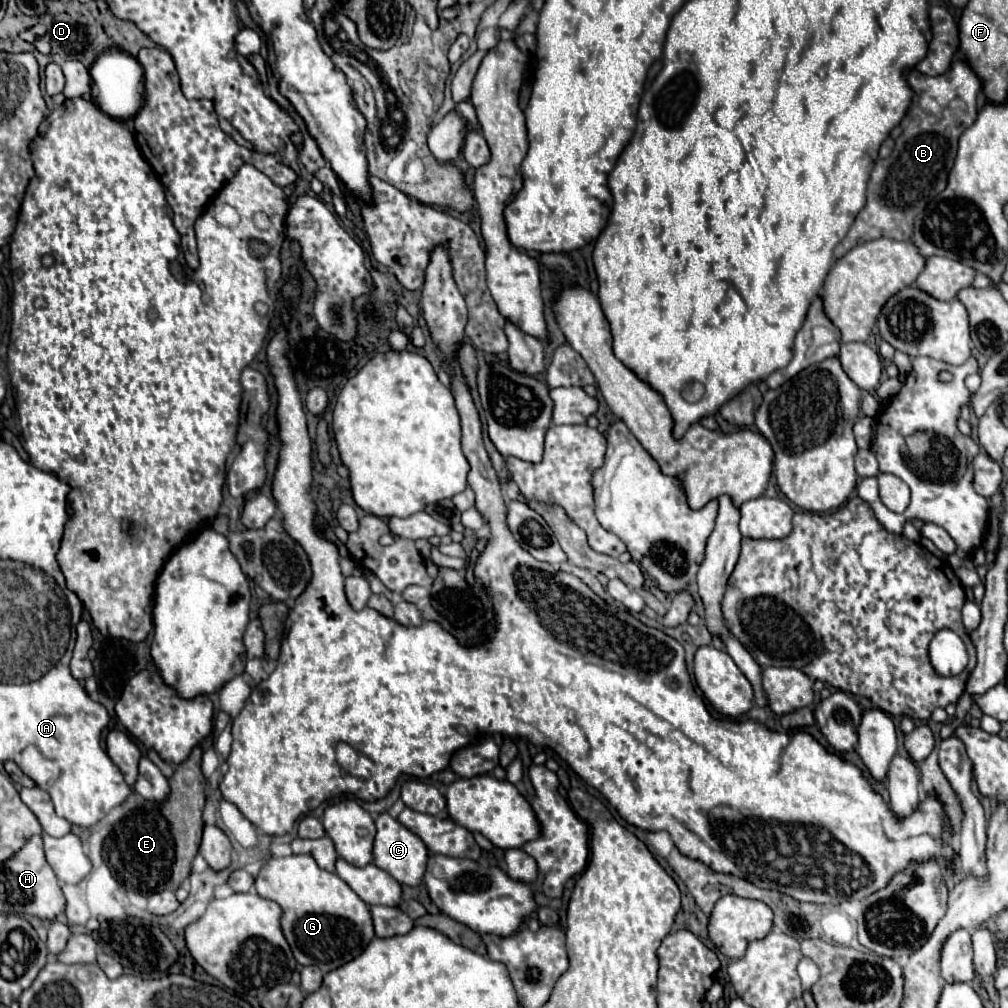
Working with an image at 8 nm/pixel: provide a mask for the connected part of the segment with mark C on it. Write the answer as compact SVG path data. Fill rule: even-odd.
M382 812L374 820L374 824L376 824L376 838L374 838L374 850L372 850L374 864L386 870L400 884L418 886L418 882L424 876L426 860L428 860L428 848L424 846L424 842L416 834L412 834L406 826L396 822L396 818L392 818L388 812Z

